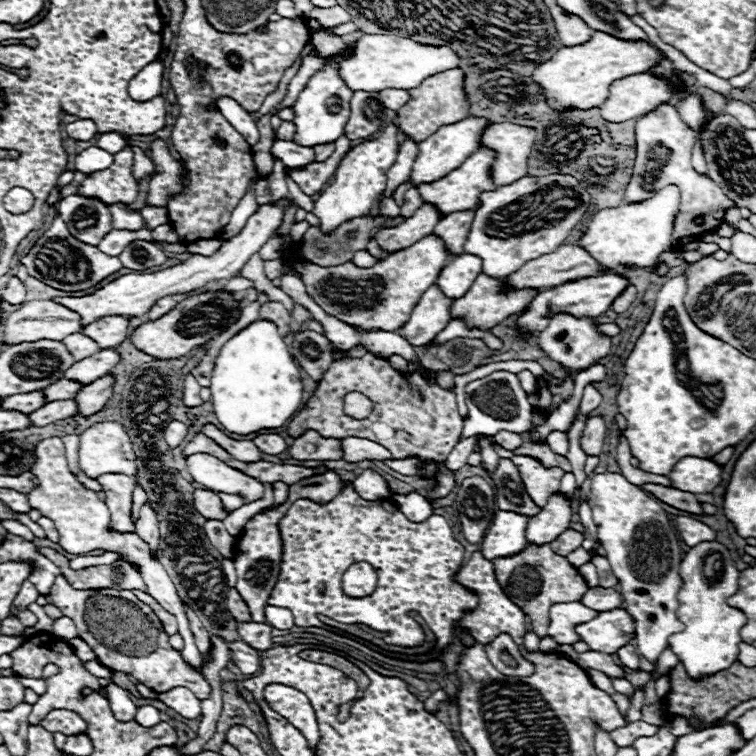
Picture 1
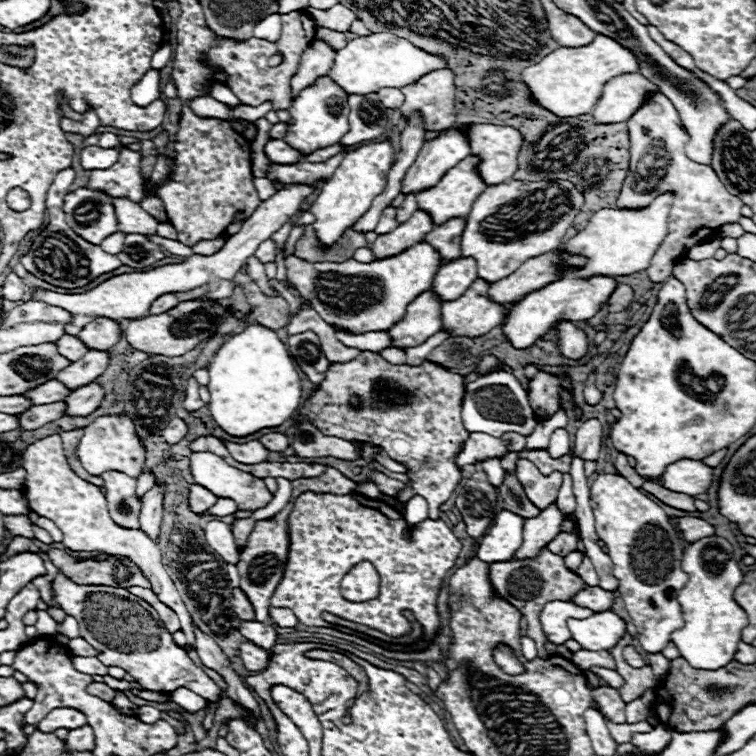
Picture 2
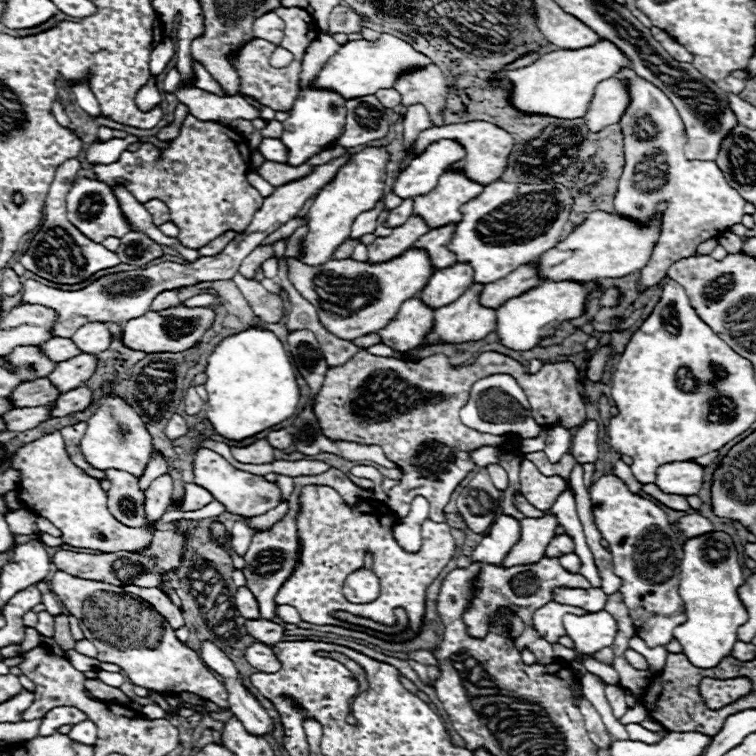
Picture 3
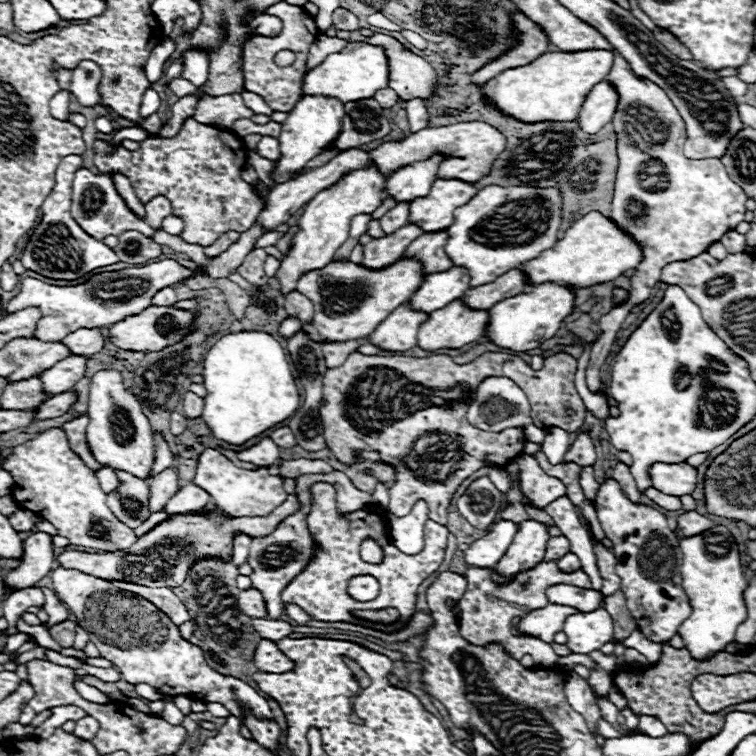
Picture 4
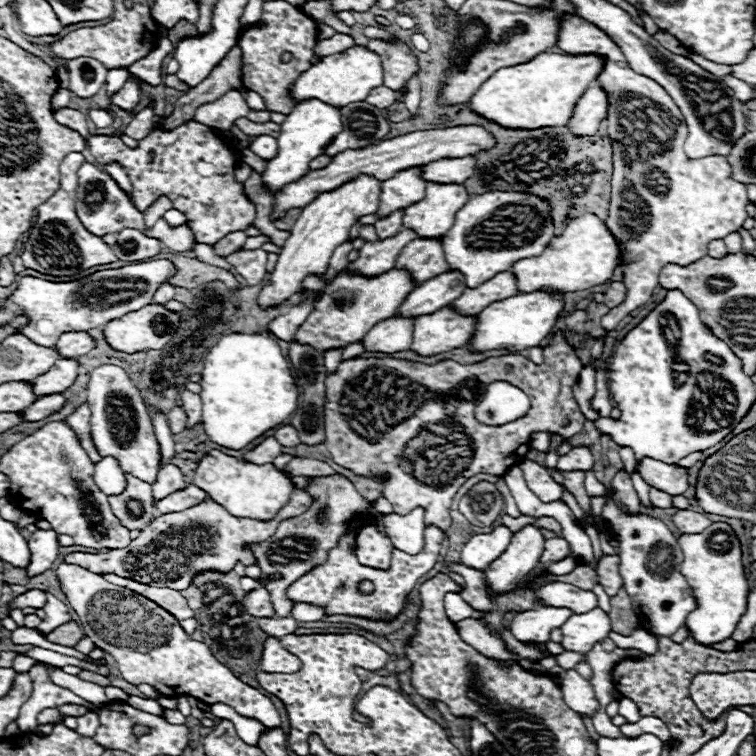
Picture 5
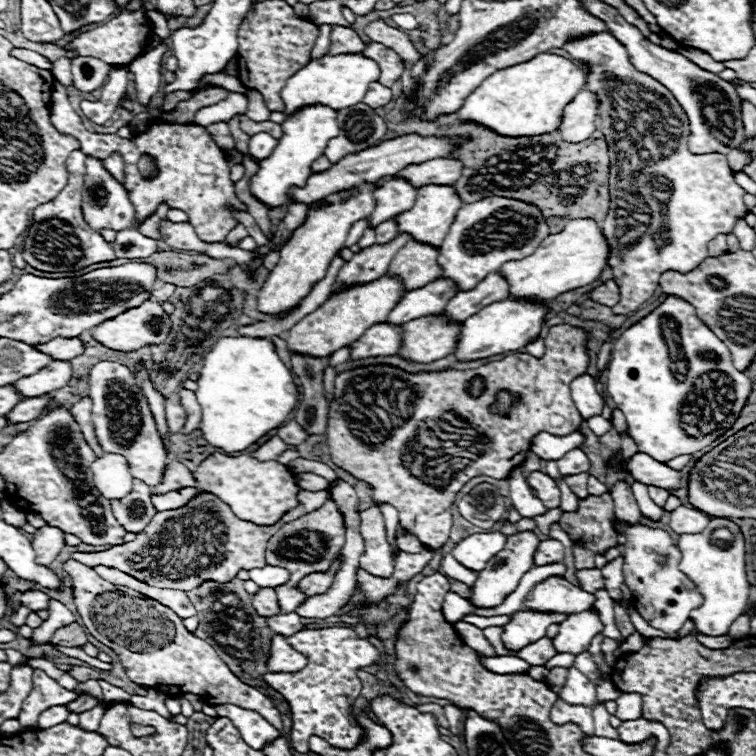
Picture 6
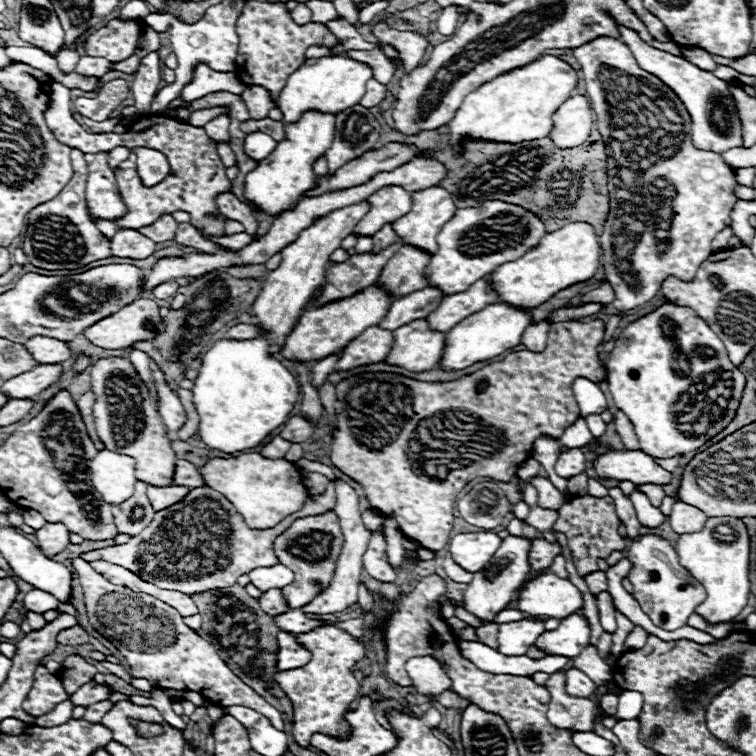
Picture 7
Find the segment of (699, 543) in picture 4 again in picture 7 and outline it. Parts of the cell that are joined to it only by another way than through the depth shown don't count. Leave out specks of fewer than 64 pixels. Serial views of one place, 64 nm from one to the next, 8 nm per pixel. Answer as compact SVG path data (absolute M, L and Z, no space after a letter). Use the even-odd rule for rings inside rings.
M730 516L708 518L708 522L704 524L704 528L700 532L680 534L676 550L678 550L678 556L680 556L680 564L690 574L694 574L694 578L698 582L702 582L702 586L706 590L706 600L694 612L698 616L702 616L704 620L708 620L710 624L732 622L742 612L742 608L746 606L748 594L750 594L750 580L748 580L750 538L748 538L744 522L740 518L730 518ZM720 524L728 524L736 532L734 542L718 542L714 538L714 530Z

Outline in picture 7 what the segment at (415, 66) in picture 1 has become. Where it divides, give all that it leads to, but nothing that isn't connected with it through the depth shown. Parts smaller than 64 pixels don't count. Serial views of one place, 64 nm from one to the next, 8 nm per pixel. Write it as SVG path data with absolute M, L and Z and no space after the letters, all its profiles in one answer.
M346 56L310 58L288 78L286 86L280 92L278 108L284 114L284 122L298 122L298 118L308 110L336 114L362 100L362 94L366 92L366 82L370 78L374 78L374 70L368 64L358 62L354 58Z

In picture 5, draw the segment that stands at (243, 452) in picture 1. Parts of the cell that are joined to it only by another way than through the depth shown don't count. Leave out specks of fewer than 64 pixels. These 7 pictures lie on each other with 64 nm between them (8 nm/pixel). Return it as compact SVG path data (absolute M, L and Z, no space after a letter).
M266 438L262 444L248 450L242 458L248 462L254 462L254 464L270 464L280 454L282 454L282 446L274 438Z

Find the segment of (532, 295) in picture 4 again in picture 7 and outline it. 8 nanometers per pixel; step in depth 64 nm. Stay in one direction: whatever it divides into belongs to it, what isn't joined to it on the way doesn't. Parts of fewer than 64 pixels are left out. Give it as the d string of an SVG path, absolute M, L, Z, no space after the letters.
M504 302L490 304L474 314L470 314L466 320L458 322L448 334L446 334L446 354L442 358L442 366L452 370L452 368L466 368L472 366L474 362L494 358L518 344L522 344L522 334L526 326L534 324L532 316L524 308L516 308Z

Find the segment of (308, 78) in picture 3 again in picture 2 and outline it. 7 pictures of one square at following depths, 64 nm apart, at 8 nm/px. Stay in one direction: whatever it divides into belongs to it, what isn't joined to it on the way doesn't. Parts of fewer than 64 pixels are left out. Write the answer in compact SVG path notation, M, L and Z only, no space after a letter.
M314 40L302 54L302 62L298 74L292 78L292 98L298 96L300 90L310 86L318 76L326 74L334 62L334 50L328 48L324 42Z

